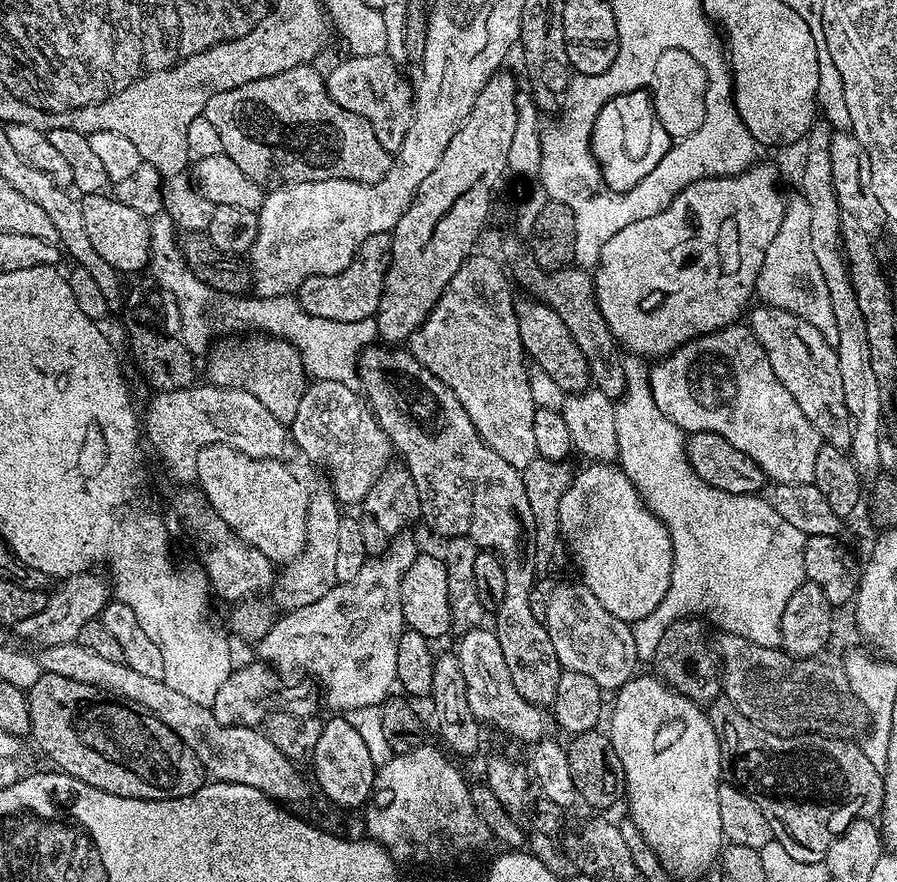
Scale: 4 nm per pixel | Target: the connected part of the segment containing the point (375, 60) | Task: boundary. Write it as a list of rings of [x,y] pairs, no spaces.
[[[353,56],[348,60],[333,66],[326,72],[328,96],[338,106],[358,114],[368,120],[384,149],[397,153],[402,146],[402,138],[406,138],[406,130],[410,130],[412,121],[412,106],[414,103],[414,88],[399,72],[397,61],[382,56]]]

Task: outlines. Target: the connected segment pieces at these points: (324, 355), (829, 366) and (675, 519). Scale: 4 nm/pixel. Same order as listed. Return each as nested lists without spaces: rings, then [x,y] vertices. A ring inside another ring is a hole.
[[[252,294],[248,297],[252,304],[236,304],[236,308],[232,308],[232,324],[240,325],[243,330],[251,330],[253,333],[293,344],[302,358],[305,373],[312,380],[342,382],[351,388],[357,387],[360,355],[364,353],[365,348],[375,345],[378,340],[375,319],[362,322],[334,322],[314,318],[298,310],[298,300],[295,295]]]
[[[759,307],[751,309],[750,331],[762,350],[766,350],[766,358],[770,358],[770,366],[778,382],[790,390],[790,398],[798,402],[802,414],[814,426],[814,430],[818,430],[824,444],[851,449],[852,415],[846,408],[846,394],[842,394],[842,374],[838,374],[835,347],[824,337],[823,332],[819,332],[808,321],[781,308]]]
[[[629,375],[628,388],[616,404],[614,424],[618,426],[619,467],[630,477],[644,504],[668,527],[672,543],[672,592],[666,590],[666,598],[662,598],[664,608],[660,608],[656,616],[652,615],[652,620],[642,618],[644,624],[639,620],[635,622],[640,628],[666,628],[664,624],[670,626],[668,620],[672,622],[672,616],[684,619],[680,615],[684,612],[688,618],[712,619],[720,630],[750,638],[750,642],[758,642],[758,646],[780,648],[782,610],[786,610],[786,602],[790,602],[794,590],[805,582],[803,548],[806,538],[802,530],[786,522],[763,495],[728,494],[704,482],[688,461],[685,429],[658,410],[643,375]]]

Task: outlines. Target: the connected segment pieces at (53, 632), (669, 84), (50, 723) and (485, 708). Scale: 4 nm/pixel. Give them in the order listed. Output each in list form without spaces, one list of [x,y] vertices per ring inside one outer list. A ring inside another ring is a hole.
[[[95,571],[80,572],[76,576],[67,577],[60,588],[60,592],[52,592],[49,595],[46,606],[34,618],[22,618],[14,626],[14,632],[24,640],[33,640],[40,648],[50,646],[62,646],[63,644],[75,644],[82,626],[86,622],[97,619],[104,610],[104,605],[110,599],[110,588],[95,576]]]
[[[670,50],[662,56],[654,76],[656,106],[662,122],[672,134],[706,132],[708,100],[712,100],[712,76],[714,64],[708,64],[708,60],[692,56],[686,50]]]
[[[49,672],[40,676],[38,682],[34,682],[34,686],[27,689],[26,695],[30,708],[30,740],[33,740],[56,763],[53,765],[59,771],[70,774],[98,790],[106,790],[110,794],[118,794],[122,798],[138,798],[139,800],[173,800],[183,796],[192,796],[198,789],[204,787],[206,773],[202,762],[194,754],[194,750],[190,750],[190,746],[186,746],[186,742],[182,742],[182,738],[178,738],[178,734],[174,734],[174,730],[170,730],[170,726],[166,726],[166,722],[162,722],[154,714],[150,714],[150,710],[146,710],[146,706],[138,706],[138,702],[130,702],[121,696],[111,696],[98,686],[86,686],[86,682],[73,682],[71,678],[62,678],[62,674],[50,674]]]
[[[479,626],[469,629],[459,639],[460,648],[455,649],[456,664],[462,678],[466,678],[468,703],[471,704],[473,712],[485,712],[498,727],[505,728],[510,735],[517,736],[520,740],[525,740],[528,746],[539,744],[549,735],[549,713],[541,705],[526,702],[526,698],[522,698],[522,694],[514,686],[495,631],[488,626]]]

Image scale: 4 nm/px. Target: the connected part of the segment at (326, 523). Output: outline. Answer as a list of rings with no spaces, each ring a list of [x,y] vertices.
[[[331,490],[315,493],[314,511],[308,517],[308,541],[298,554],[298,558],[288,561],[283,565],[284,572],[275,577],[274,587],[271,589],[270,597],[274,603],[284,612],[292,612],[298,606],[310,606],[318,602],[336,585],[336,561],[338,555],[338,522],[342,518],[342,508],[336,496]]]

